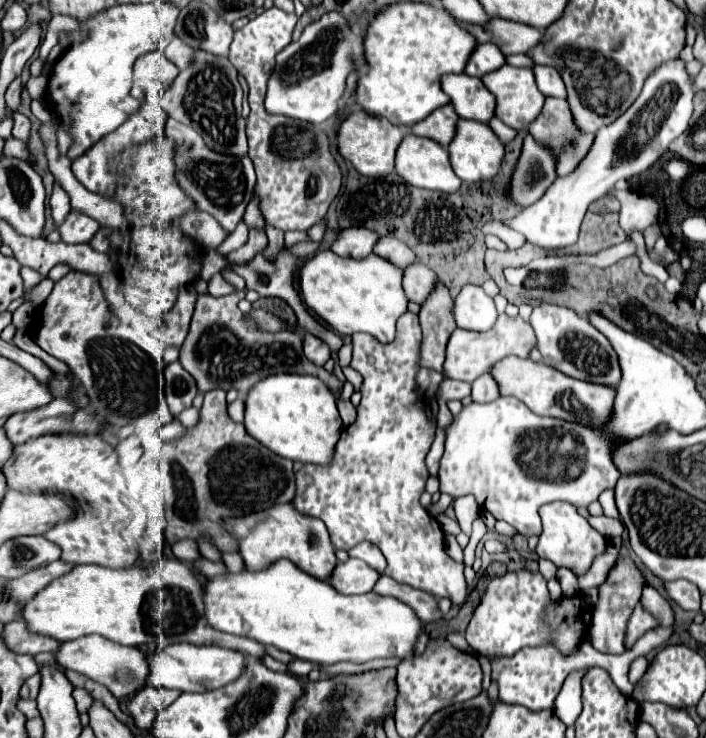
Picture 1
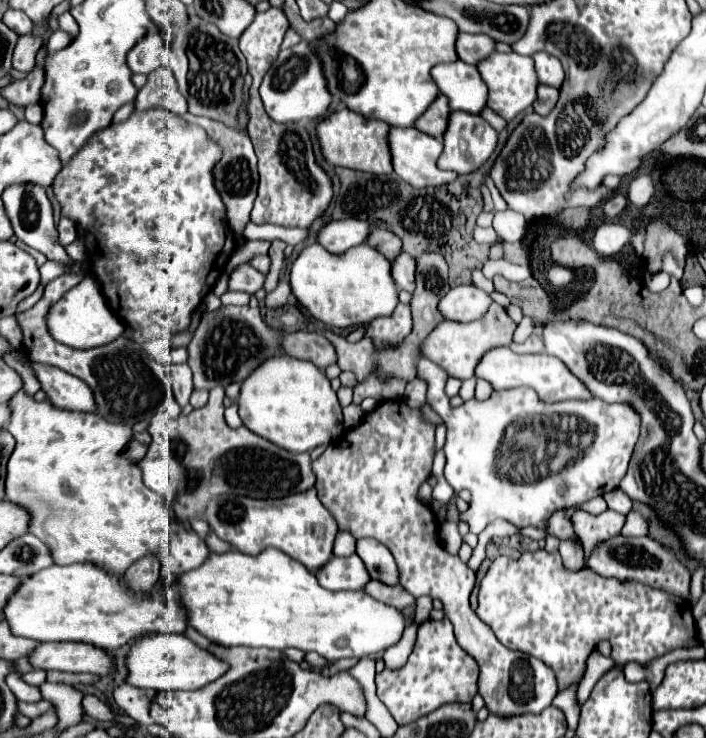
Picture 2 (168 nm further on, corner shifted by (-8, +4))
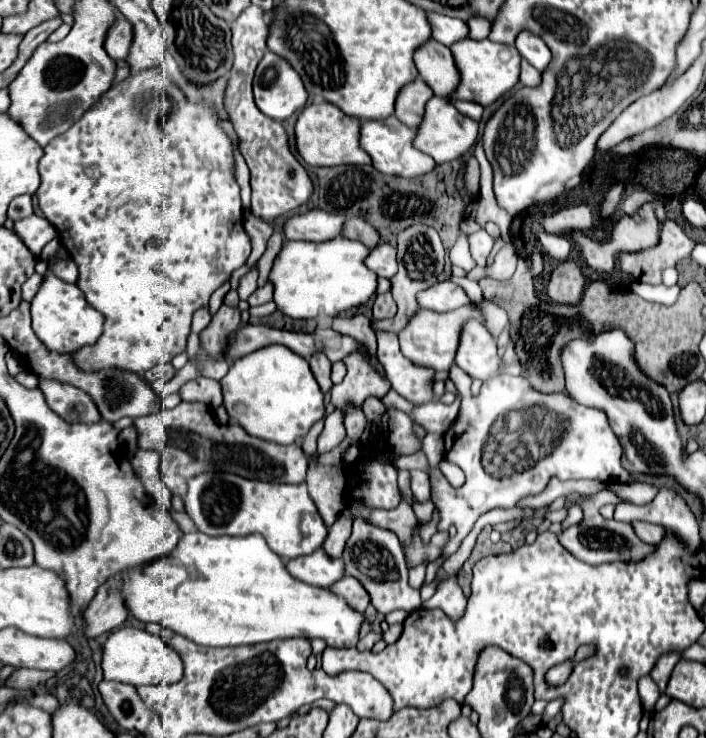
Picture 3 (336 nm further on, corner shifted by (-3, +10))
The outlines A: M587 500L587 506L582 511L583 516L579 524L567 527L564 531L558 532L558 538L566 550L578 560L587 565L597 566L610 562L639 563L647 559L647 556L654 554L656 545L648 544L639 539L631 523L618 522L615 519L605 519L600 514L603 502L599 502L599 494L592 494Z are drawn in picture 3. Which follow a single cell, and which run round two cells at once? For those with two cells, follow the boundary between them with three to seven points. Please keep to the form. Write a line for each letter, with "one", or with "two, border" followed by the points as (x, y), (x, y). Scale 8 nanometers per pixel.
A: one

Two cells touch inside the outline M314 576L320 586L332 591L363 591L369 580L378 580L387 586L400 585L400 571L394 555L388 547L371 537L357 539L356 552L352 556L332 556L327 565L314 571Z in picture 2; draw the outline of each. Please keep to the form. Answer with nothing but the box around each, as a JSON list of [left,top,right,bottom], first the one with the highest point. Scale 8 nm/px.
[[355,538,400,586],[314,553,370,591]]

